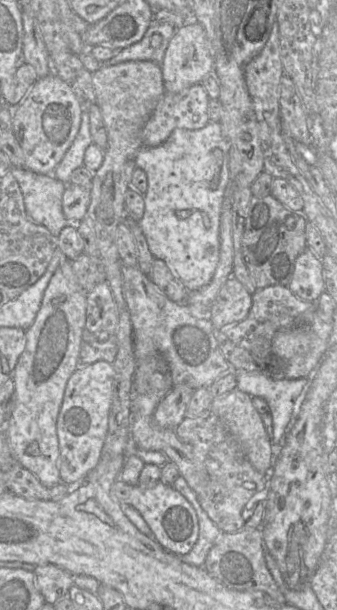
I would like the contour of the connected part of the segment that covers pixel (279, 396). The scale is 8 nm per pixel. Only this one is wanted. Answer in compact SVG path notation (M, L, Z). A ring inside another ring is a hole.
M234 371L240 391L266 400L273 420L272 444L283 445L286 427L289 423L294 423L298 397L308 384L309 378L273 378L267 372Z

